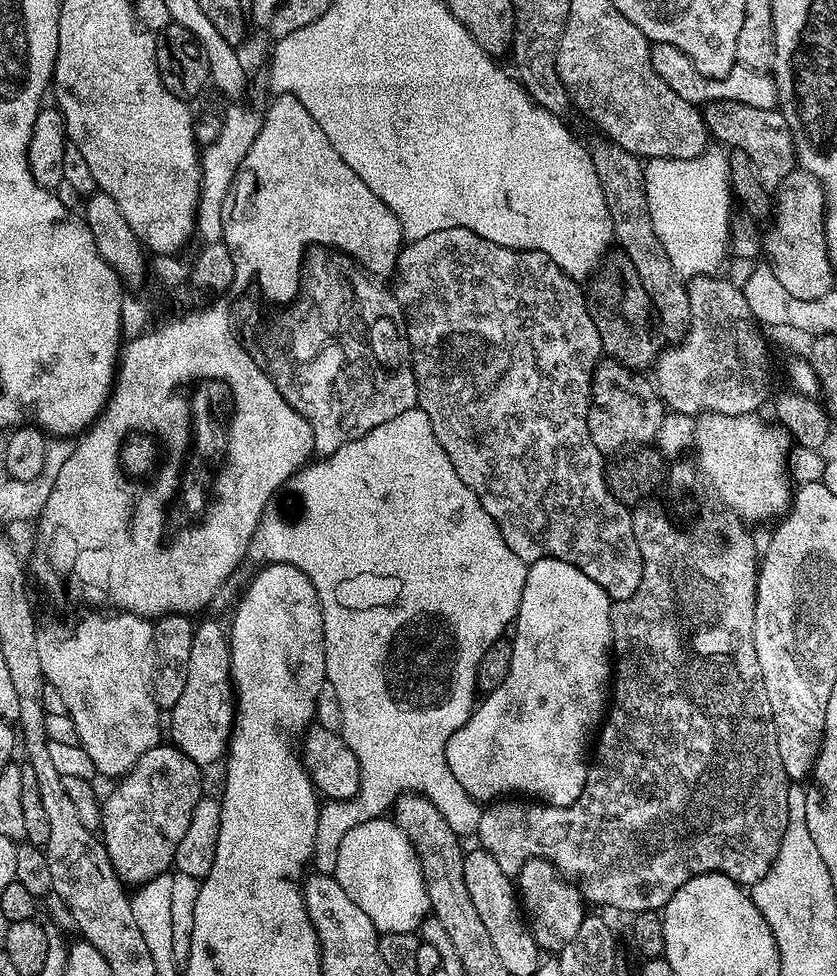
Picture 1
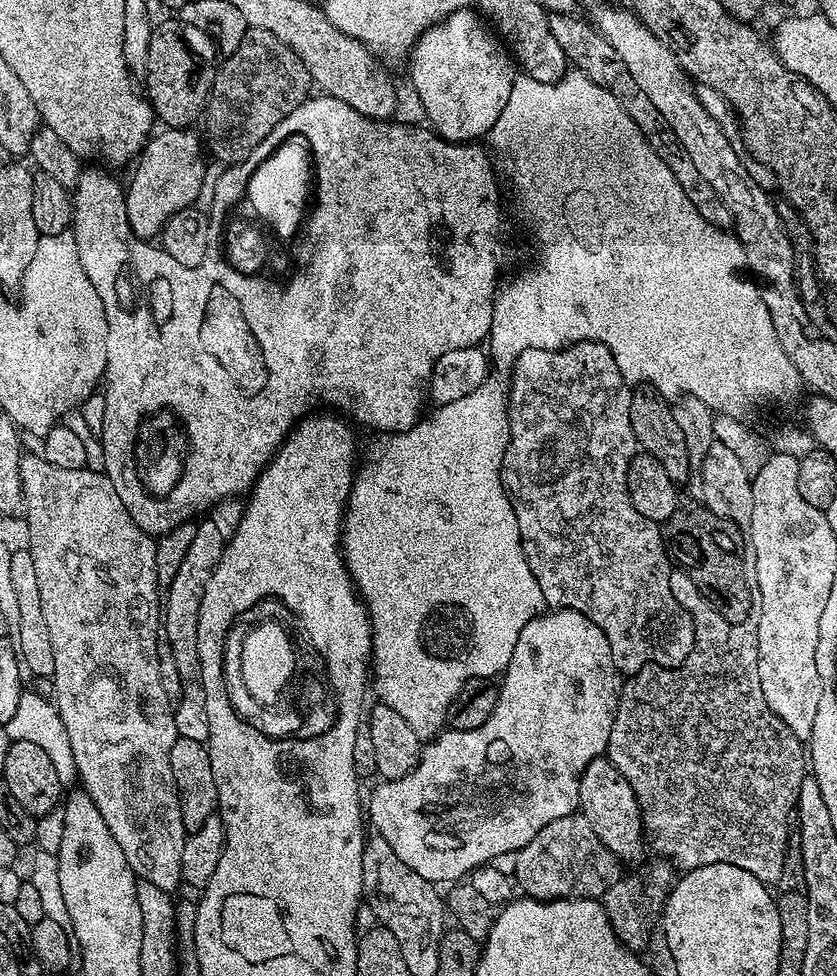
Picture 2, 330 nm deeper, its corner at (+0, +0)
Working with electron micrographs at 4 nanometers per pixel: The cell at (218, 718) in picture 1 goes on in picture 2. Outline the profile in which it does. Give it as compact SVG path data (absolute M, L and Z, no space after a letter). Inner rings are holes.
M211 518L196 524L194 538L186 549L186 558L174 574L174 582L166 590L162 600L162 636L166 646L174 650L174 666L178 666L180 700L174 705L172 717L177 736L191 738L193 742L205 742L210 734L210 722L206 718L206 690L202 686L202 662L198 662L198 610L202 610L202 594L206 594L206 582L218 566L224 553L226 538L214 526Z

